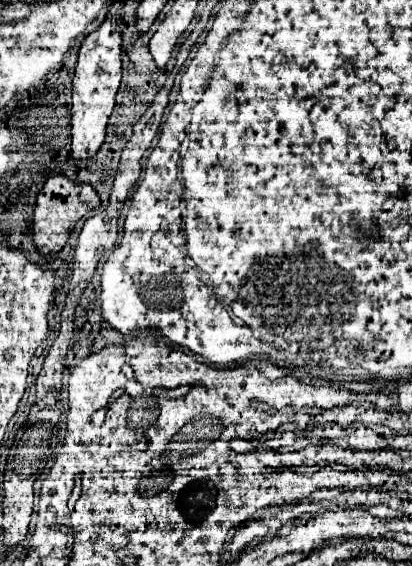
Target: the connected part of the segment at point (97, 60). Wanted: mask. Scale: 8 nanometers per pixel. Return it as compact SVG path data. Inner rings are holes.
M104 20L100 28L90 32L80 46L78 52L78 66L74 74L74 90L72 90L71 106L71 155L74 160L88 160L94 158L100 150L106 124L114 108L114 98L120 88L122 78L122 34L120 34L120 20Z

